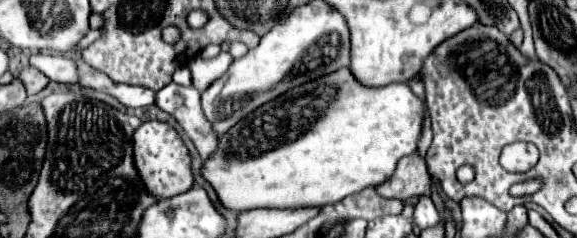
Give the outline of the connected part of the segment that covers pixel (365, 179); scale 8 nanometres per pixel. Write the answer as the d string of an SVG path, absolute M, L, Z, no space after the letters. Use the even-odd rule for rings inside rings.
M339 69L317 81L291 89L285 97L261 105L233 125L219 137L217 151L203 161L201 177L211 183L223 207L239 213L257 207L323 207L365 187L377 187L387 181L393 175L399 157L411 155L417 149L421 125L423 101L413 95L407 83L391 83L371 89L357 83L349 69Z

